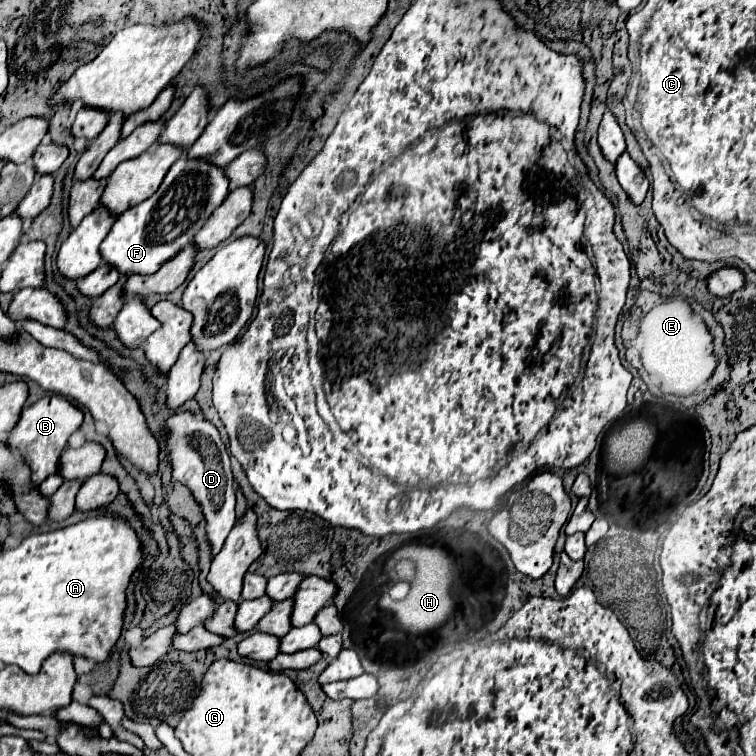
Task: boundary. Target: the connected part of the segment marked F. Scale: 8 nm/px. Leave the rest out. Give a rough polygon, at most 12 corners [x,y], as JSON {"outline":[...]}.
{"outline":[[180,158],[118,216],[100,254],[152,274],[226,196],[224,168]]}

